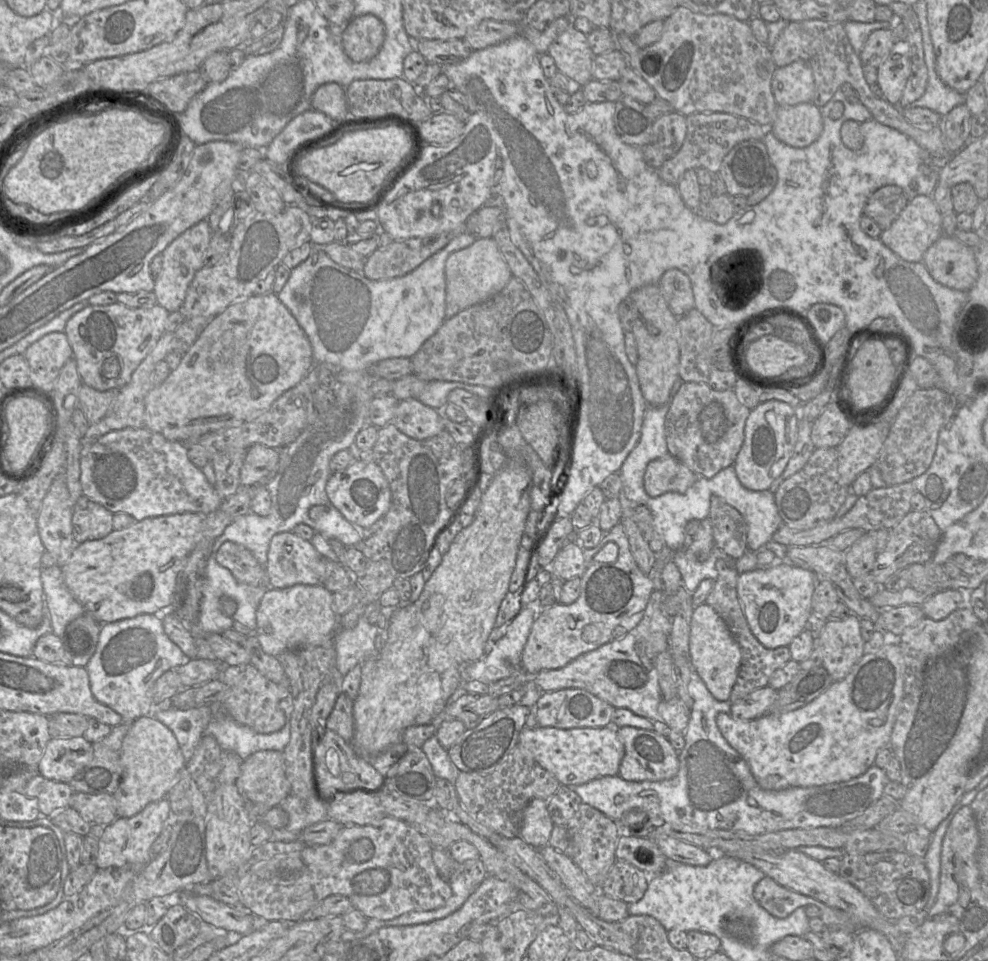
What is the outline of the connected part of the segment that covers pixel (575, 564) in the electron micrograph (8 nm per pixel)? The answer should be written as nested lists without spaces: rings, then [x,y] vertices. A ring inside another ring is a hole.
[[[573,542],[565,543],[549,565],[549,571],[553,577],[563,580],[581,577],[586,568],[583,549]]]

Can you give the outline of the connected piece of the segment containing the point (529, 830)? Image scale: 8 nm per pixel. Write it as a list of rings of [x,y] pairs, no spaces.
[[[535,798],[524,810],[519,837],[534,848],[541,848],[549,844],[554,826],[547,809],[547,801]]]

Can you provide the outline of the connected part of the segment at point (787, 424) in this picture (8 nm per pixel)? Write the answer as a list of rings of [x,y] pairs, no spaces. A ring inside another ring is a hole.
[[[768,400],[751,409],[745,422],[744,441],[734,468],[744,487],[761,491],[771,487],[784,471],[797,441],[799,411],[780,400]]]

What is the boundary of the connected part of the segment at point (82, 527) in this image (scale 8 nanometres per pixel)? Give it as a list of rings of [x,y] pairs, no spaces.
[[[82,495],[73,506],[72,533],[76,544],[99,540],[113,530],[113,513]]]

